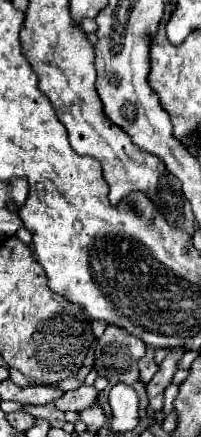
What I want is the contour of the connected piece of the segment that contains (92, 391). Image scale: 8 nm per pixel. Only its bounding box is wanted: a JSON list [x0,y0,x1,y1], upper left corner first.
[56,386,98,412]

